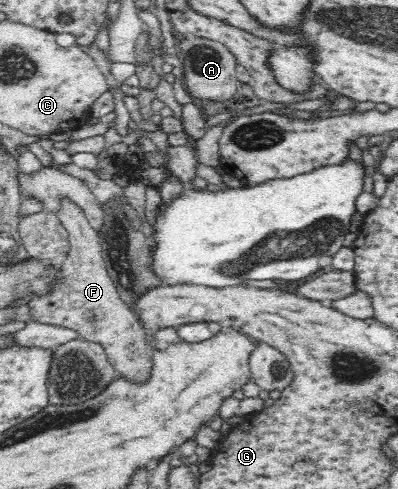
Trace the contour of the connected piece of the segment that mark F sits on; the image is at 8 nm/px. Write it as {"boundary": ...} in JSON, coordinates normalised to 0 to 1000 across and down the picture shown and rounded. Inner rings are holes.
{"boundary":[[[153,403],[148,417],[141,440],[171,470],[176,517],[153,546],[153,562],[133,595],[65,616],[88,644],[85,656],[198,677],[209,693],[256,706],[296,771],[332,783],[362,783],[377,775],[382,759],[367,675],[357,671],[342,640],[299,607],[261,534],[251,483],[221,456],[211,431],[171,403]]]}

